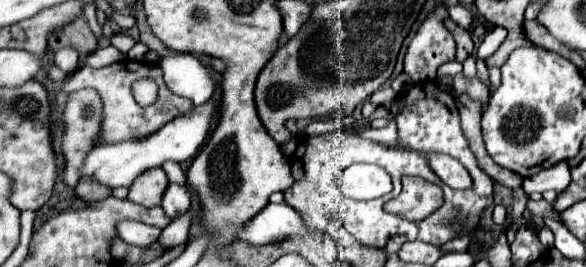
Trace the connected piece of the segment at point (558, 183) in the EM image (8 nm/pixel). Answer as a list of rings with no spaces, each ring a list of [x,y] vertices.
[[[566,161],[550,167],[550,169],[542,169],[538,175],[524,179],[522,189],[526,193],[544,193],[548,189],[562,193],[562,189],[566,189],[566,185],[570,185],[570,165]]]

